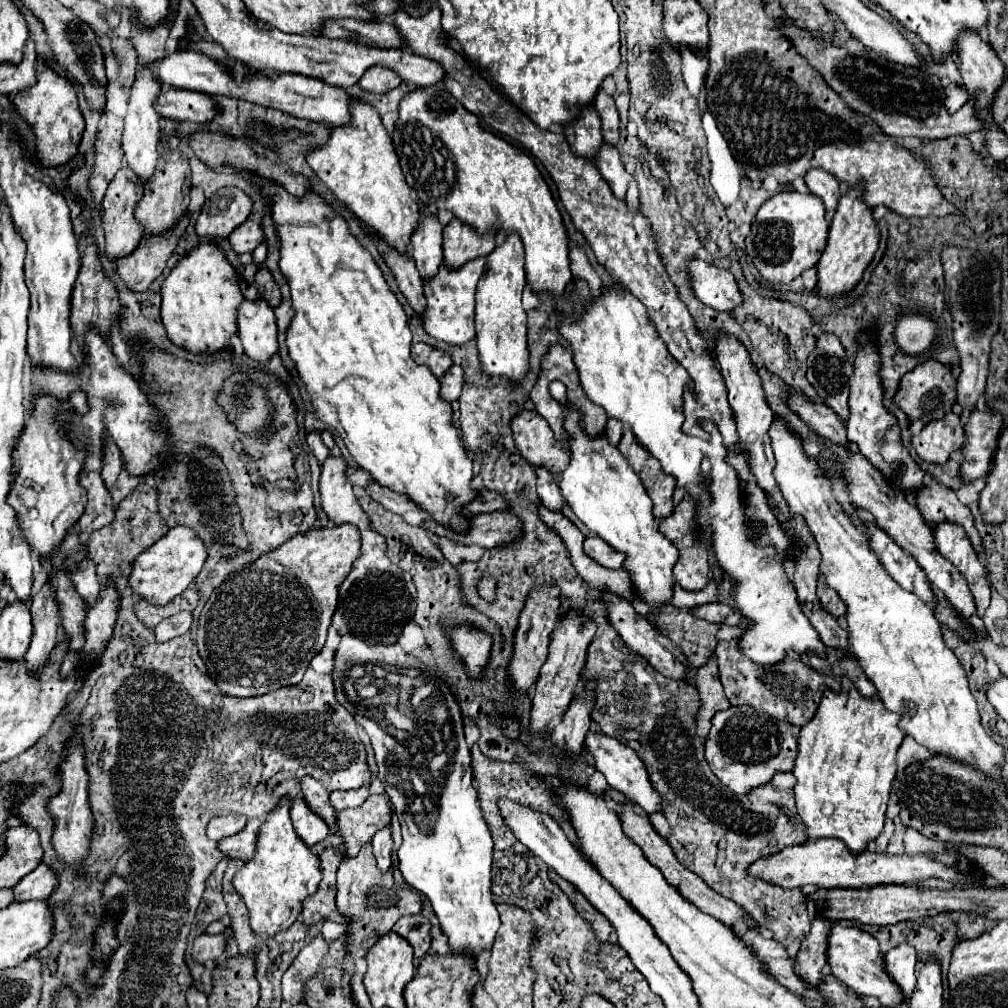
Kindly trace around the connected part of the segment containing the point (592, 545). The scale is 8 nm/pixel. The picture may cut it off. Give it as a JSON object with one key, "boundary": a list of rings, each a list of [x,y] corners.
{"boundary":[[[598,536],[586,538],[584,552],[606,568],[622,568],[624,560],[626,560],[624,552],[616,552],[614,548],[610,548],[610,544],[604,544],[604,540],[600,540]]]}

